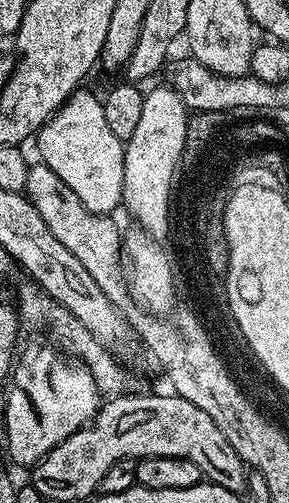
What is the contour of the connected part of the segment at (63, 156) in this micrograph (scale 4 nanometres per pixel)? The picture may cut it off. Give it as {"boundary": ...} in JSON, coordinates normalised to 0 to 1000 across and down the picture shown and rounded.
{"boundary":[[[266,179],[232,193],[228,201],[211,207],[197,223],[145,249],[125,264],[131,278],[131,302],[142,324],[159,326],[208,352],[225,366],[304,410],[304,417],[349,421],[356,425],[391,423],[394,412],[422,406],[422,372],[429,370],[429,306],[436,296],[429,280],[401,274],[388,266],[388,256],[374,252],[374,241],[360,237],[360,211],[349,197],[311,183]]]}

